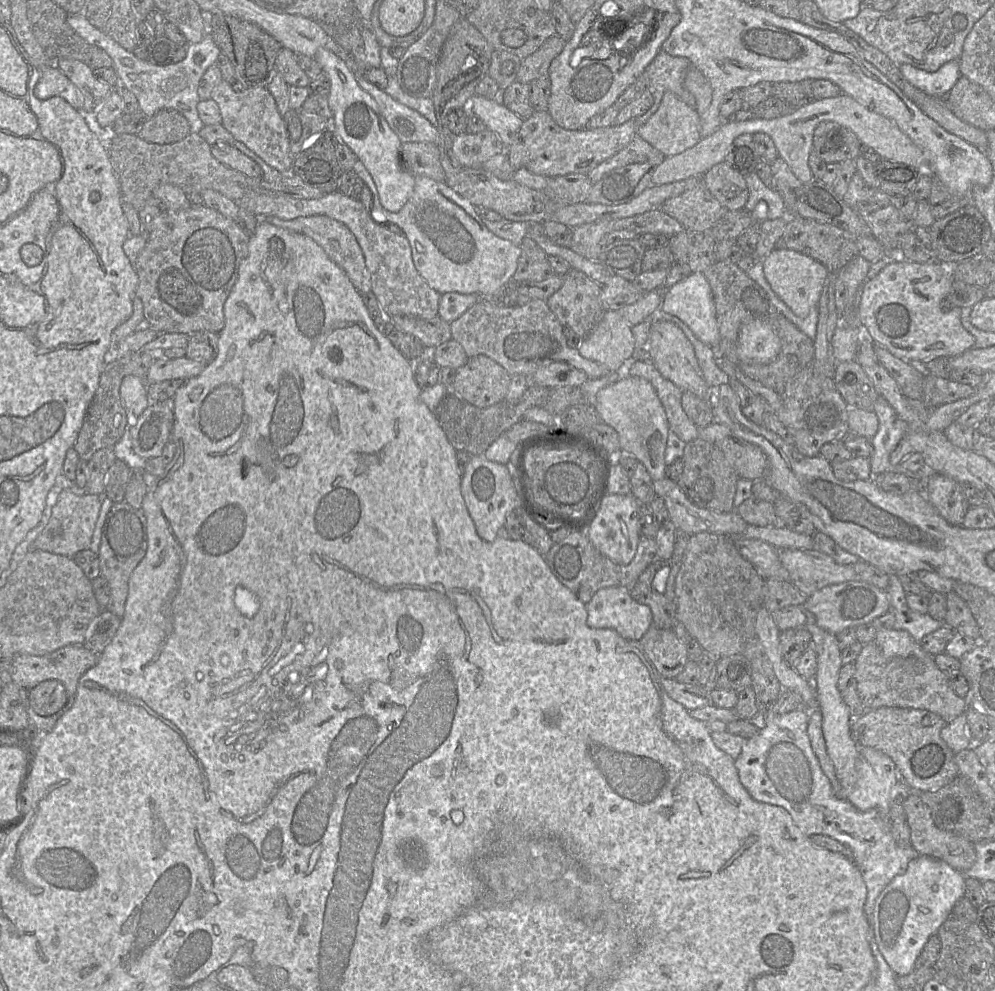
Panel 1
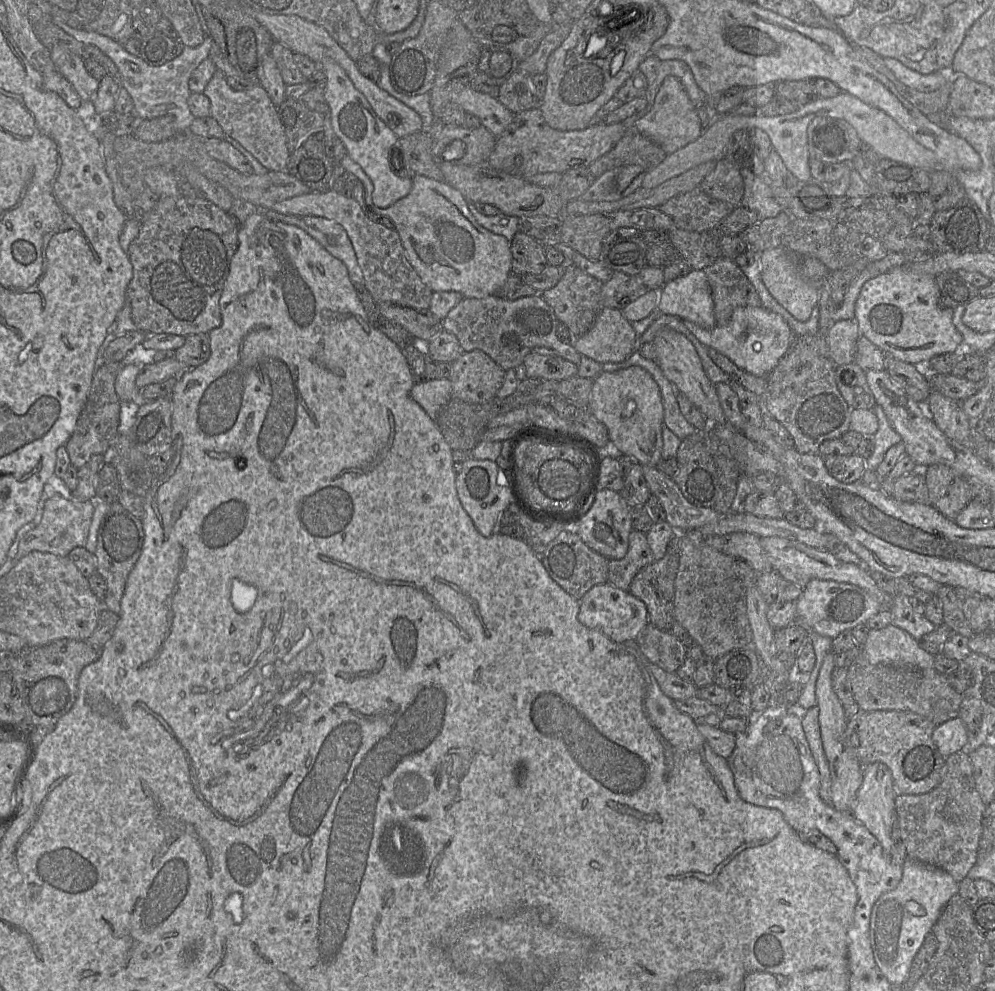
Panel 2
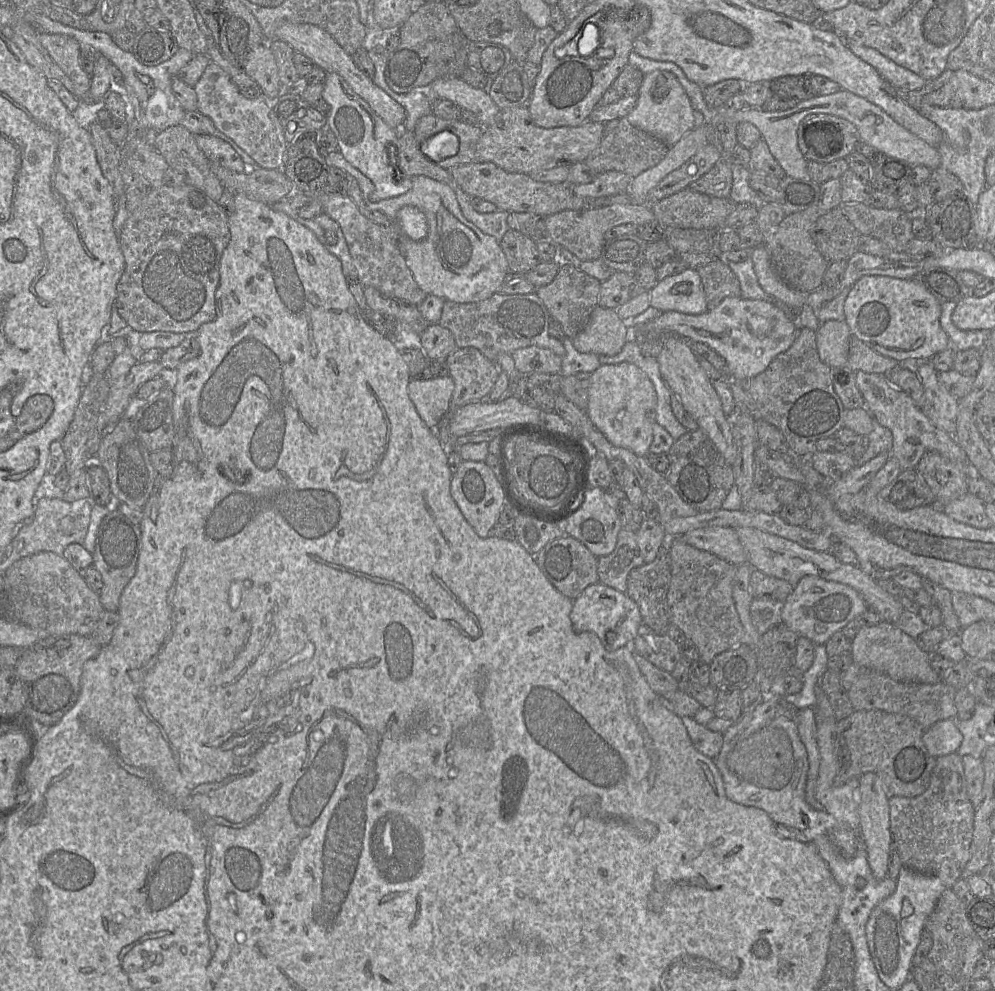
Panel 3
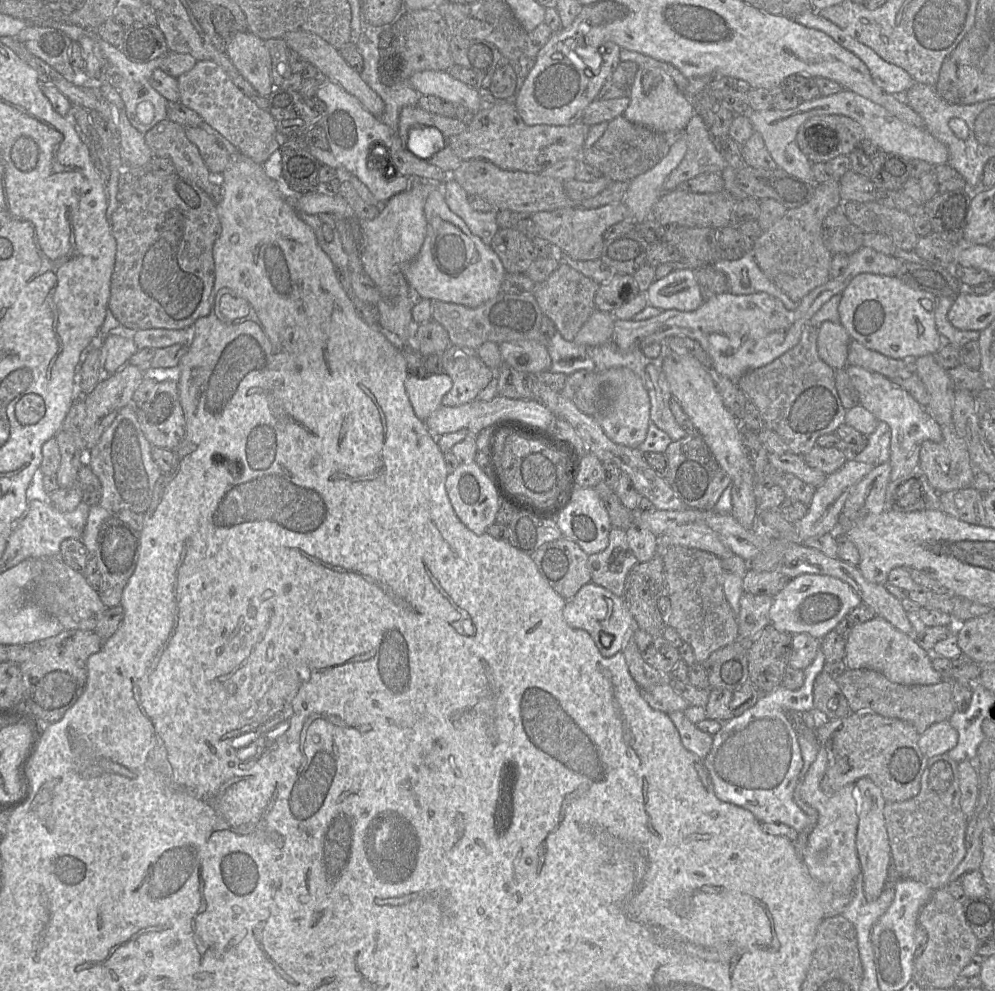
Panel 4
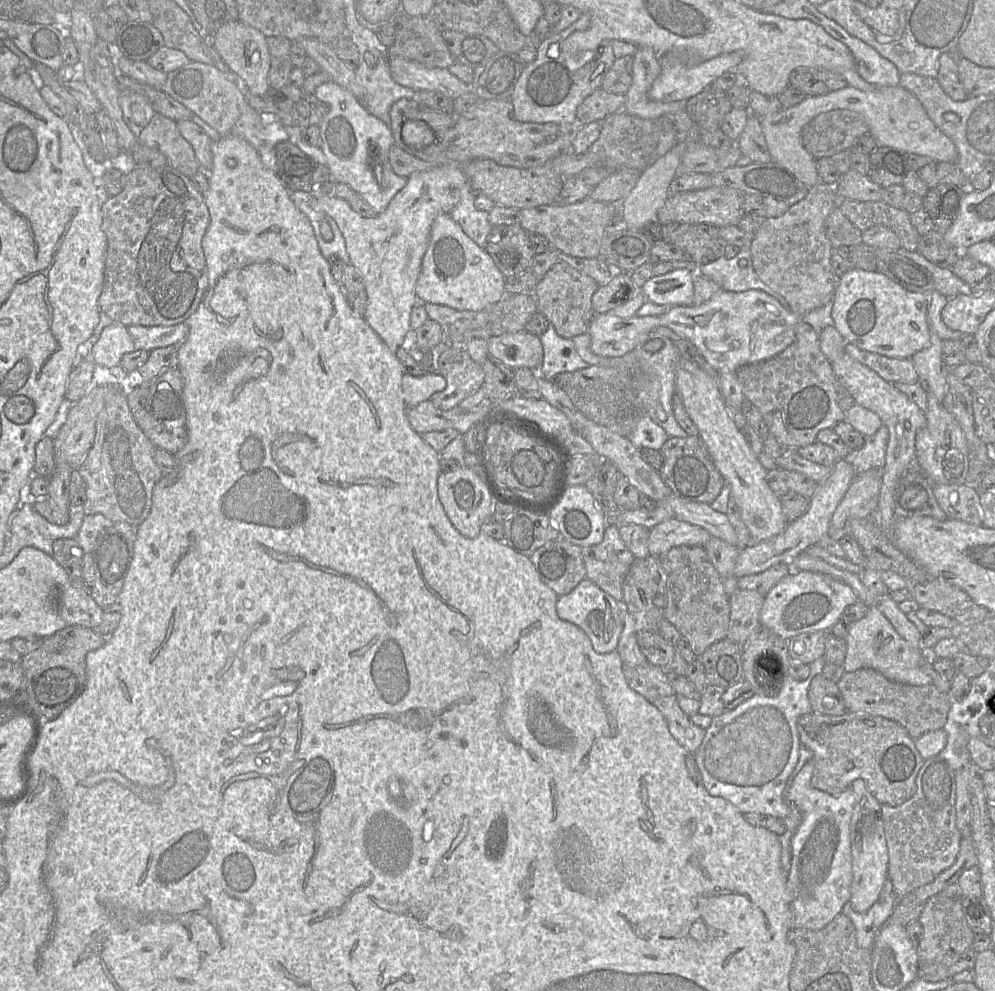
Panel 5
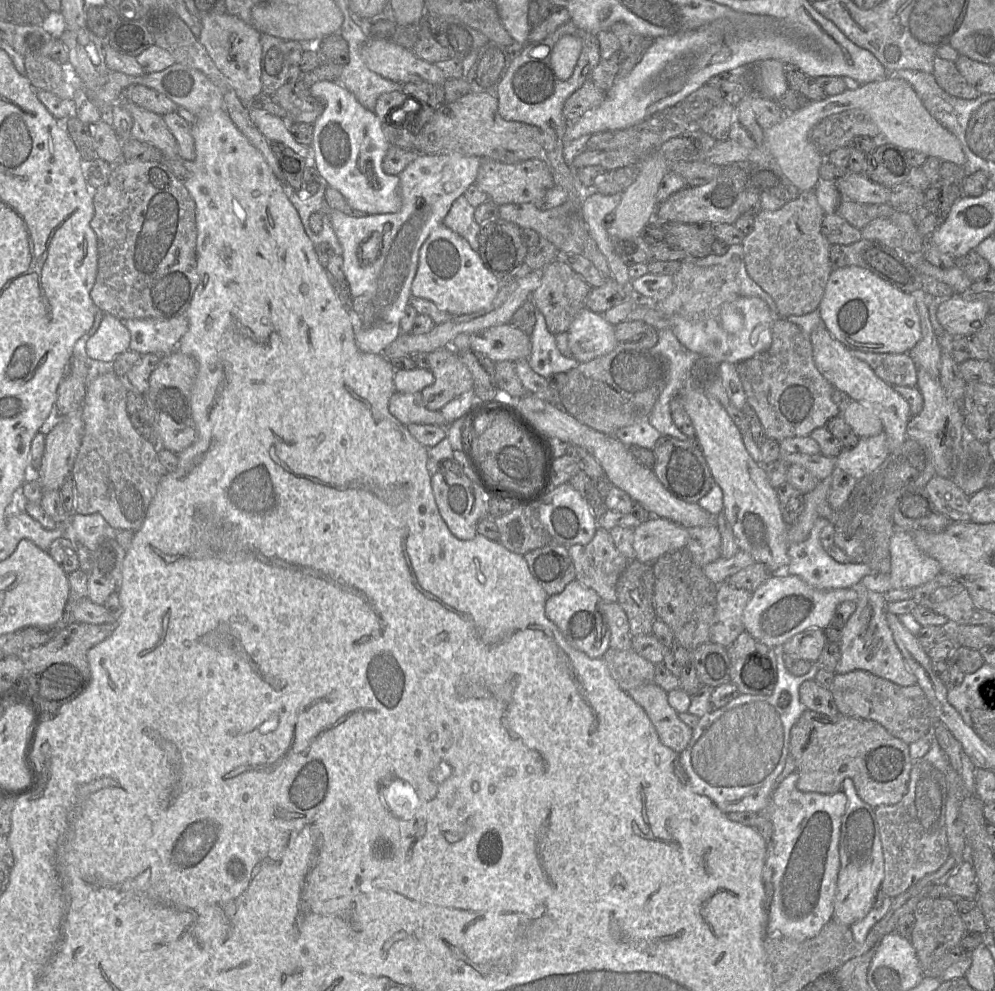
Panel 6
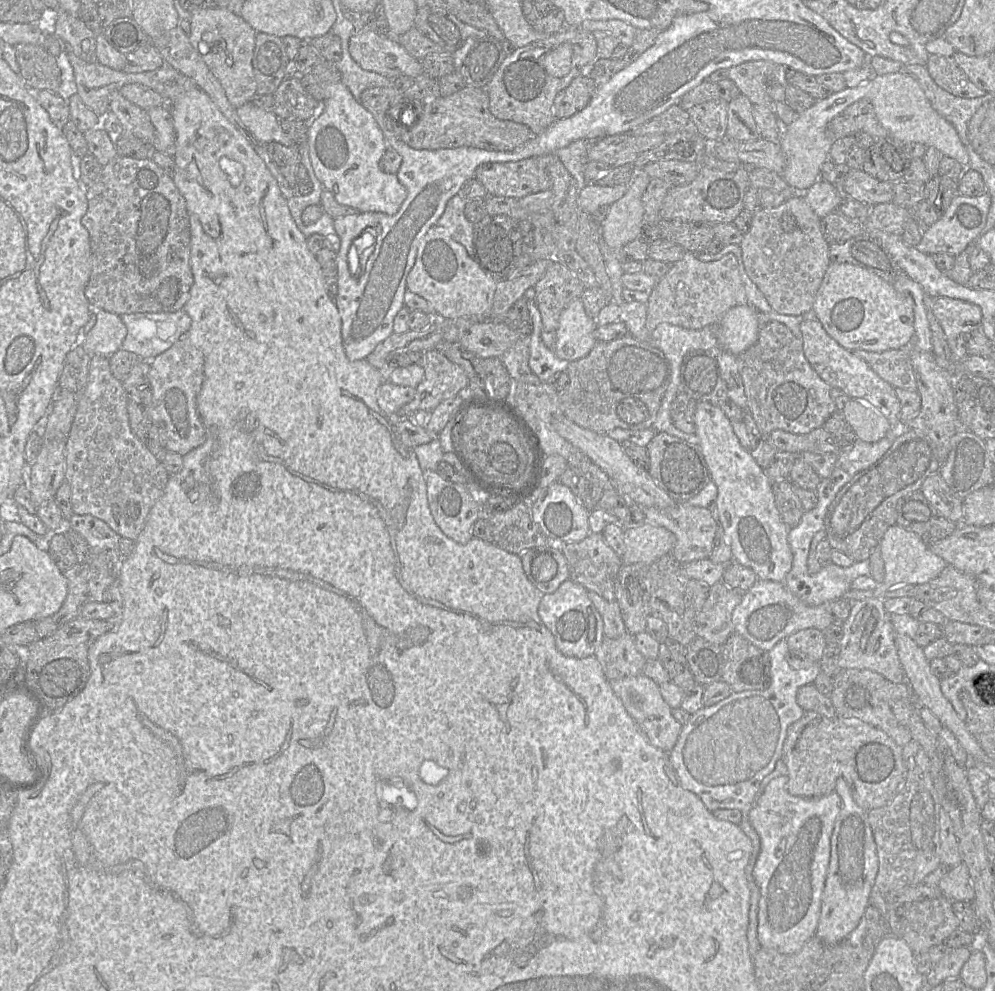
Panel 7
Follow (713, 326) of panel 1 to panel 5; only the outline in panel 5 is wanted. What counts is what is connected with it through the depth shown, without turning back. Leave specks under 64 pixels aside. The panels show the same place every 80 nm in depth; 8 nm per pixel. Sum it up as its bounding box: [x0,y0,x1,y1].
[641,269,695,307]

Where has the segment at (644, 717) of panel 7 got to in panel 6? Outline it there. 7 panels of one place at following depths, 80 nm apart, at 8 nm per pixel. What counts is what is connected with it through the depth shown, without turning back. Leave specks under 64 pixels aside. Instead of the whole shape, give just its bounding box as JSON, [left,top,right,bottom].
[626,682,693,753]

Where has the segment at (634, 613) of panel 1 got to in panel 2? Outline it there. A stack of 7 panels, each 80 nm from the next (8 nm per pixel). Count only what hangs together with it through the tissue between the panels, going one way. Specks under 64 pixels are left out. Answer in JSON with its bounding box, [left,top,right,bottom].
[578,583,649,643]

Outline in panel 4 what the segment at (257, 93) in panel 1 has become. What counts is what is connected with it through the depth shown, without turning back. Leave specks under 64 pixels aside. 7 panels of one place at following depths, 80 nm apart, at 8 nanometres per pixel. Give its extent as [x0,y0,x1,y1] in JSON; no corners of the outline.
[177,60,280,165]

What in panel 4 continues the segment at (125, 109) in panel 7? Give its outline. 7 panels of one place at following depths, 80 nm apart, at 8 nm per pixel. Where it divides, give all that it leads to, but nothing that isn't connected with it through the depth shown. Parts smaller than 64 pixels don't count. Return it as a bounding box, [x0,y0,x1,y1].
[144,119,221,201]

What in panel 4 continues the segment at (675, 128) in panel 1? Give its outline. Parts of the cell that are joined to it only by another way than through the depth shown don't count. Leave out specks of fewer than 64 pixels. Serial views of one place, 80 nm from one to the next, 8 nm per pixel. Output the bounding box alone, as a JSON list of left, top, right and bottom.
[624,67,695,134]

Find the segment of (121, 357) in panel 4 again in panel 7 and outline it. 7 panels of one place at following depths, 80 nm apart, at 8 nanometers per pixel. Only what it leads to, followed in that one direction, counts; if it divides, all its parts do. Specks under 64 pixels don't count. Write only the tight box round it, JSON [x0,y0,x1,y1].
[83,310,127,358]

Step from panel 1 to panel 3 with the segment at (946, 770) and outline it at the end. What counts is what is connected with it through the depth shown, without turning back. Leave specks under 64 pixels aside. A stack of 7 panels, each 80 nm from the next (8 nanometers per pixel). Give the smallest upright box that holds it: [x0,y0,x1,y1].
[833,710,936,797]

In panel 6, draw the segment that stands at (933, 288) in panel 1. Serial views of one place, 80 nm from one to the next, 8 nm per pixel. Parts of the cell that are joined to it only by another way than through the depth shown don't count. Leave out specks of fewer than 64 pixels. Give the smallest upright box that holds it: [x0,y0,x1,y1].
[818,269,921,353]

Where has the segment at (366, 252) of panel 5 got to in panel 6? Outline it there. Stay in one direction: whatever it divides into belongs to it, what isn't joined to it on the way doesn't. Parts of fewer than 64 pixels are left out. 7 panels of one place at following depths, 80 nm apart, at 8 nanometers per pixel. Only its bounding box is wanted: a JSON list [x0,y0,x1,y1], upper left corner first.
[327,154,485,354]

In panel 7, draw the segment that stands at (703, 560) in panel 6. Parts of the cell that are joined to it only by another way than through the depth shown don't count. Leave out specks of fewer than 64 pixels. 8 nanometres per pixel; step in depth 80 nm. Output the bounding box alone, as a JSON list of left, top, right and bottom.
[643,503,717,564]

